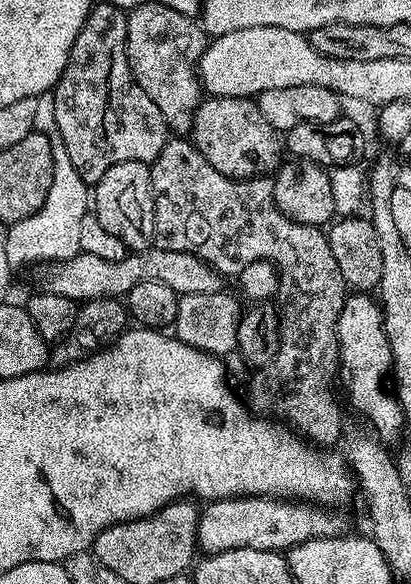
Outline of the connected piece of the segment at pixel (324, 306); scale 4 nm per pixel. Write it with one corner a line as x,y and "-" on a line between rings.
169,139
165,143
165,147
157,155
157,159
150,162
149,168
151,171
151,194
153,195
153,203
155,204
154,248
164,249
165,251
185,251
189,255
201,259
206,265
211,265
218,273
224,275
230,275
230,273
231,275
237,275
242,269
249,267
249,263
257,263
258,261
272,261
275,264
275,269
279,273
277,301
281,306
279,346
277,347
275,360
262,371
256,372
259,374
252,379
251,401
249,400
249,405
256,414
262,415
267,419
278,419
280,422
286,423
290,428
302,434
308,442
314,443
316,446
335,447
335,444
339,441
339,436
343,433
343,413
339,410
338,403
335,402
335,393
331,388
337,385
337,378
341,373
341,366
339,364
339,316
343,310
343,303
348,296
349,290
343,284
341,271
337,267
337,259
333,259
333,251
329,251
326,232
318,225
302,225
286,217
277,207
277,199
273,195
275,183
270,176
227,177
221,171
217,171
217,167
210,165
205,159
205,155
201,155
190,140

